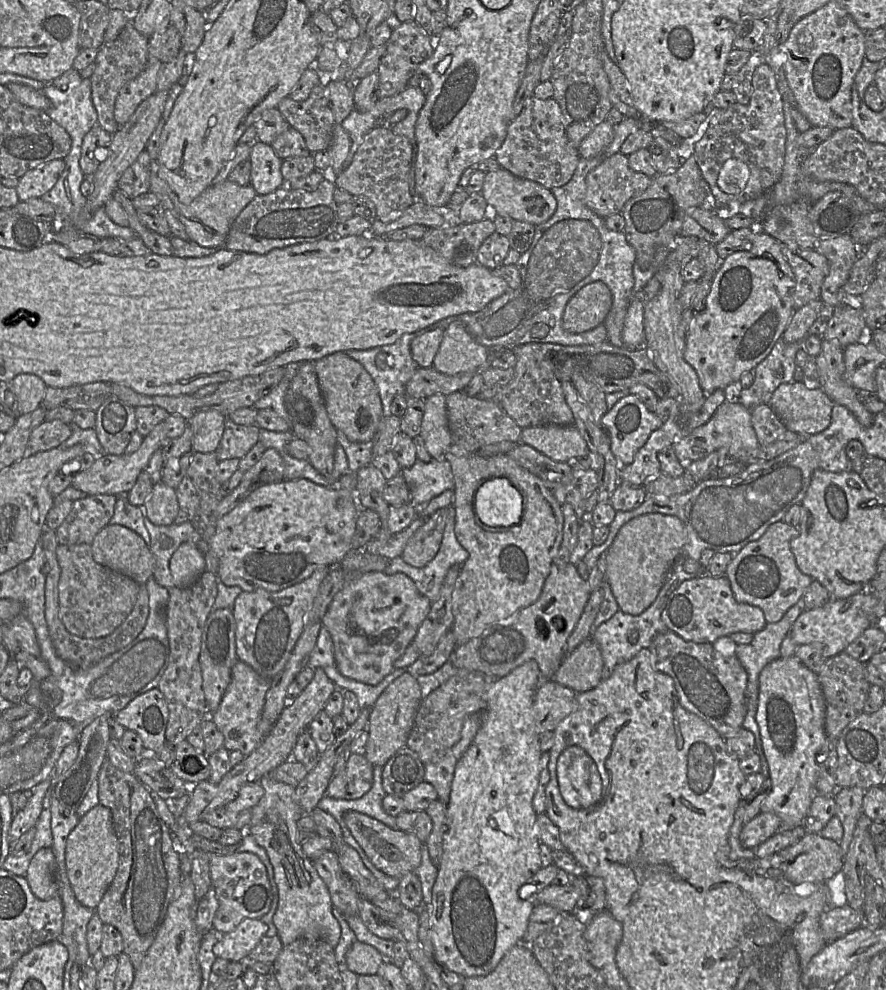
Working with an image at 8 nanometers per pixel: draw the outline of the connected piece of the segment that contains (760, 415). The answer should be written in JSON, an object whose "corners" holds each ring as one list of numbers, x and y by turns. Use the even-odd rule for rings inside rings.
{"corners":[[759,405,750,410,751,423,760,446,780,439,787,431,769,405]]}

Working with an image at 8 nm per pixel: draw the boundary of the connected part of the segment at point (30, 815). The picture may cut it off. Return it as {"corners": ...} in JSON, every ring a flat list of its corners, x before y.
{"corners":[[52,774,48,779,31,789,31,797,26,806,19,810,12,819,8,832,9,844,16,842,24,833,36,826,43,808,43,799,51,785]]}

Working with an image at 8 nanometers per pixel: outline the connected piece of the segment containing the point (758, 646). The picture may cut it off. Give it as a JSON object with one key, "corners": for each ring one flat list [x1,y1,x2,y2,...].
{"corners":[[801,598,795,605,787,610,782,619,776,623,767,623,766,626,754,633,753,640,749,644,738,644,736,646,736,655,739,659,741,665,747,672,747,687,745,691,745,699,746,699,746,715,743,721,743,727,754,734,755,739,755,752,760,756,761,763,761,773,765,778,769,777,769,767,768,762,765,757,762,739,760,736,759,726,756,721,756,711,758,706,758,692,759,692,759,675,761,670,770,662,776,660,781,657,780,648,782,641,786,637,786,635,790,632,794,622,801,615,802,612,806,610,805,603,803,598]]}

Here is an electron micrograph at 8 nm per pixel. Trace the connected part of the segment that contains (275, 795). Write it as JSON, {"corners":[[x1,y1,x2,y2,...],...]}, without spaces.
{"corners":[[269,773,259,783,264,789,264,795,250,809,246,832,253,835,257,843,266,850,273,865,279,892,278,908,273,917,278,936,284,946,305,938,322,940,335,948,341,937,341,926,333,915,333,904,327,885,298,841,298,821,303,817,303,812,296,801,295,787,275,781]]}

